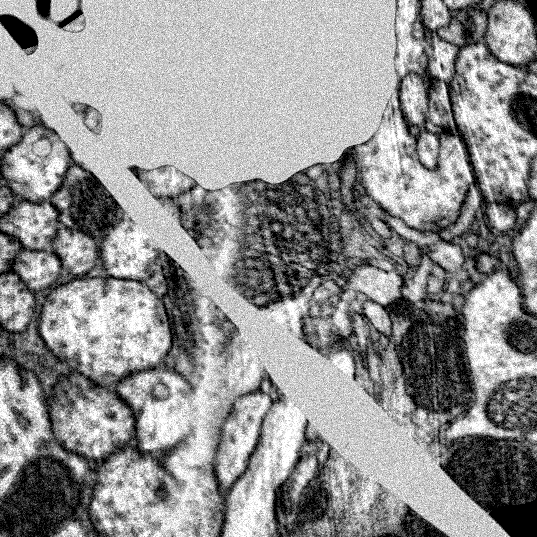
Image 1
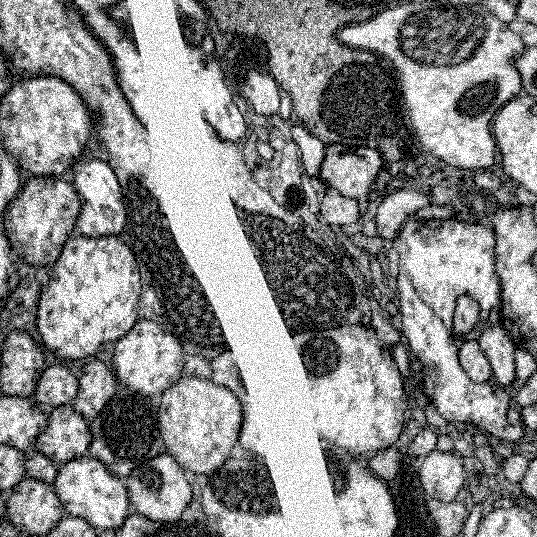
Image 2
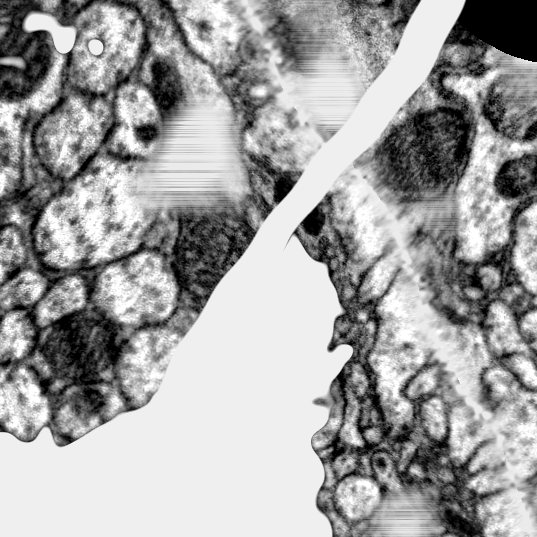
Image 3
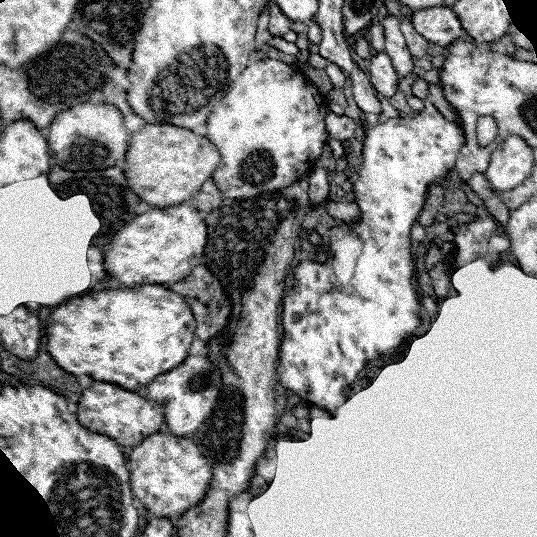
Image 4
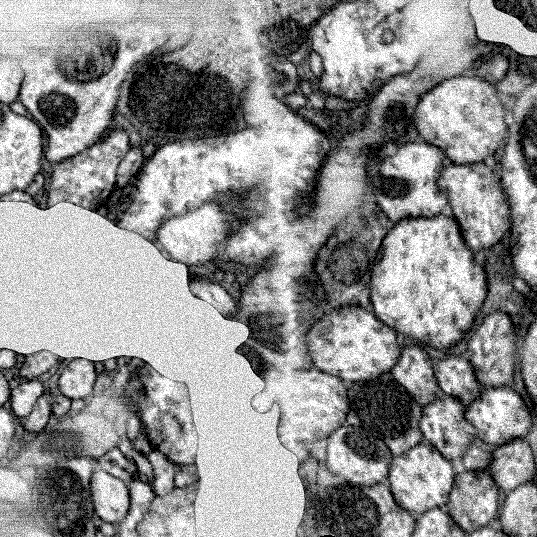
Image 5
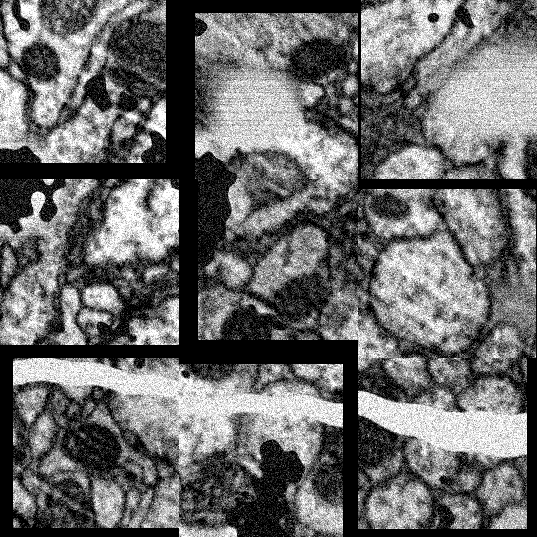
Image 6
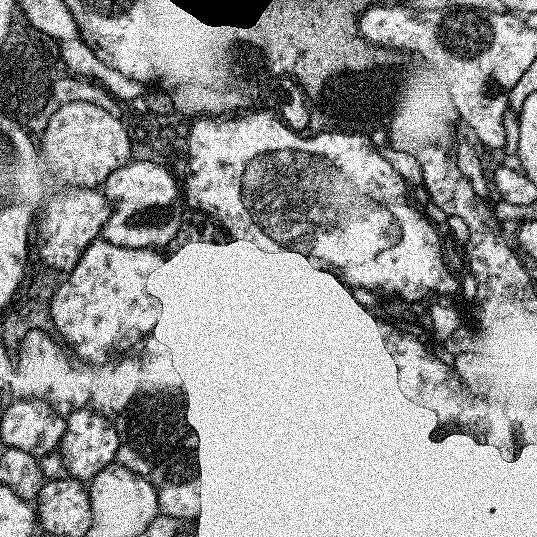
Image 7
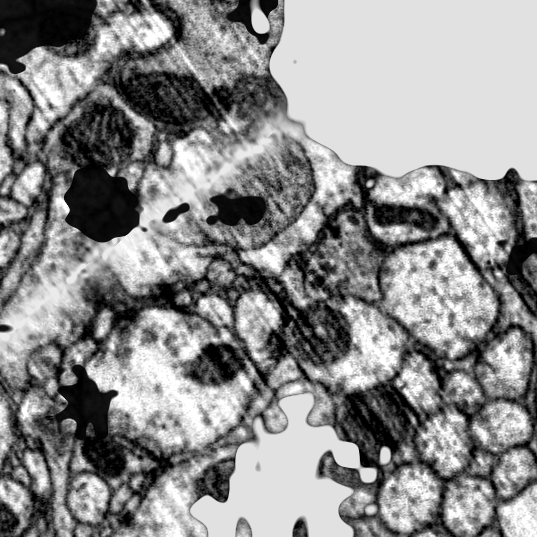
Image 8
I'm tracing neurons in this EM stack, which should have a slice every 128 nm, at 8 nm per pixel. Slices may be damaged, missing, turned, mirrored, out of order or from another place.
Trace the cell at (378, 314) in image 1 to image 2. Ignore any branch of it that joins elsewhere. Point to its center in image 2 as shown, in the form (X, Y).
(312, 150)

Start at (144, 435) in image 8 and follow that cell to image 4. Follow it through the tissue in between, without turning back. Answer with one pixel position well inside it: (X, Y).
(270, 129)

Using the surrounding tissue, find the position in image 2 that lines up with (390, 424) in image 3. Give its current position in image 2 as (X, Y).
(448, 391)

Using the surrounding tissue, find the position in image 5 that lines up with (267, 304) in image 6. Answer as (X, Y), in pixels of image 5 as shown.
(256, 337)

